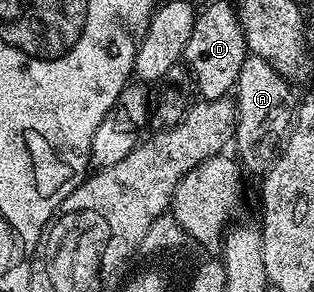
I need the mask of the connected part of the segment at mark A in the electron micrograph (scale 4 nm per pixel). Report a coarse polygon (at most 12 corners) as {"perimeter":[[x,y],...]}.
{"perimeter":[[249,54],[234,88],[235,154],[267,172],[294,122],[287,79]]}

